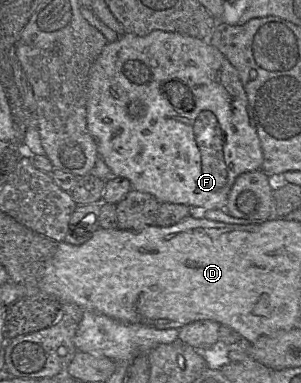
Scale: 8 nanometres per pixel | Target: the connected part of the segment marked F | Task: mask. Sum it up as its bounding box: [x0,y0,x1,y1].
[87,30,263,212]

